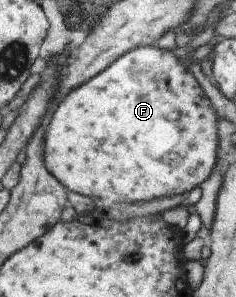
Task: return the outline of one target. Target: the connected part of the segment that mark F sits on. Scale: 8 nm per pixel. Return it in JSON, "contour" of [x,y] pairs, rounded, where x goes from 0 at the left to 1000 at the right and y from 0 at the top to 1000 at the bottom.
{"contour":[[[589,152],[555,168],[530,172],[513,189],[475,202],[415,253],[364,269],[335,293],[305,300],[225,364],[216,391],[186,431],[186,556],[199,572],[254,609],[284,640],[326,646],[377,667],[428,667],[470,680],[606,680],[606,673],[657,673],[699,660],[750,660],[818,640],[843,626],[881,593],[919,539],[919,448],[911,414],[911,370],[894,360],[886,337],[860,316],[843,283],[818,266],[801,242],[742,185],[737,168],[695,168],[657,152]]]}

